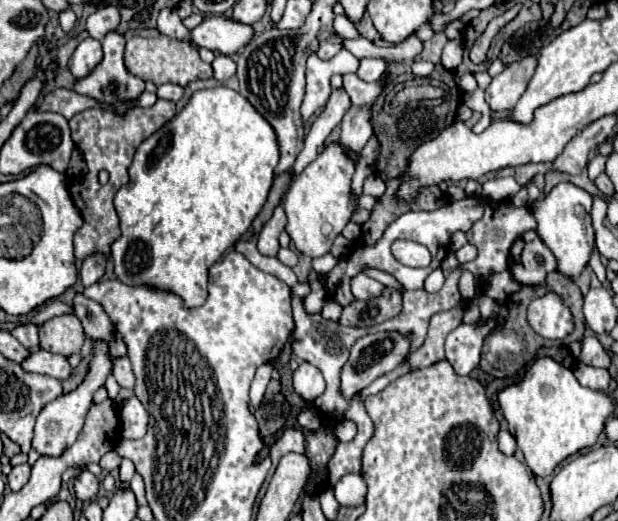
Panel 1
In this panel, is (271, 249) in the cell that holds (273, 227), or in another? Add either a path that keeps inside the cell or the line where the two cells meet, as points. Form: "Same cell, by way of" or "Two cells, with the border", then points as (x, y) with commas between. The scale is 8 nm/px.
Same cell, by way of (268, 238)

